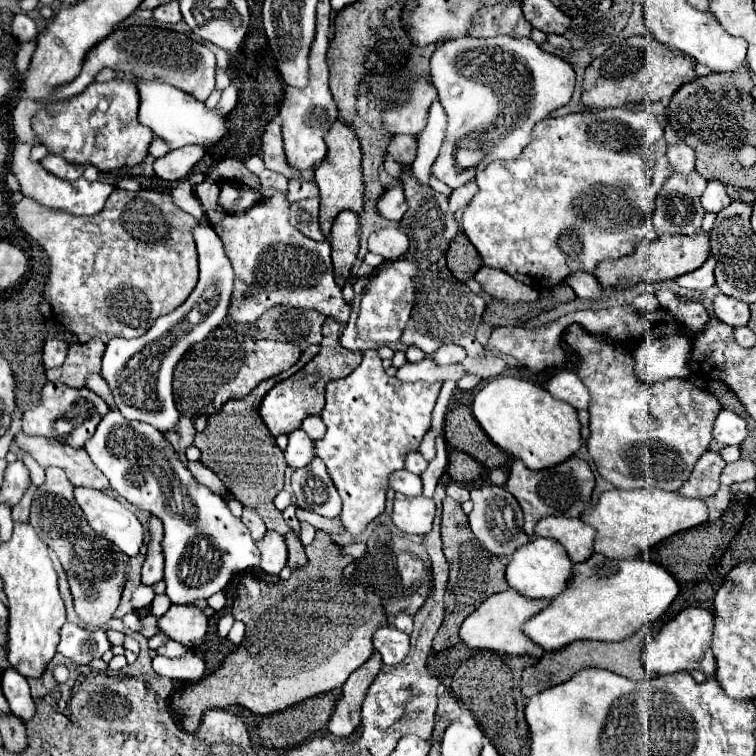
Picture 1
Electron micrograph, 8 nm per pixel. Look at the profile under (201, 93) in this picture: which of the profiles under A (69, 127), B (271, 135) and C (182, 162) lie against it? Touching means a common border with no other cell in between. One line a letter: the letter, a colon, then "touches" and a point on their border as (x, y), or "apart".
A: touches (72, 96)
B: apart
C: apart

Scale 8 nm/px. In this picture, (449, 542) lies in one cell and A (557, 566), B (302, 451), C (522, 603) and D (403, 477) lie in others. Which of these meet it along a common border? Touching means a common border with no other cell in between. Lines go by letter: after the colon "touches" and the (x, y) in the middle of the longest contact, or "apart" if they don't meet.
A: touches (505, 575)
B: apart
C: touches (476, 608)
D: apart

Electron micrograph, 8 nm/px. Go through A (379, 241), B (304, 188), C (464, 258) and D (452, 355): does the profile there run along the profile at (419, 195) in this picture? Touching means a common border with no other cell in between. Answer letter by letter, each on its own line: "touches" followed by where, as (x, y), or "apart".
A: touches (408, 239)
B: apart
C: touches (450, 270)
D: touches (452, 343)

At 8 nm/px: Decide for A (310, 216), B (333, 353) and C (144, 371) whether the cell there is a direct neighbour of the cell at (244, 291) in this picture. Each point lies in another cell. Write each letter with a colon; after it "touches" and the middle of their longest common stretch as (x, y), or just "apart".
A: touches (299, 230)
B: touches (336, 319)
C: touches (227, 256)

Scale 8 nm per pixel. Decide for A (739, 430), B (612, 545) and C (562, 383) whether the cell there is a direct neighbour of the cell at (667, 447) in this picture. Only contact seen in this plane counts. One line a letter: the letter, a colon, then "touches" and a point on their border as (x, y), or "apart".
A: touches (714, 422)
B: touches (645, 487)
C: touches (585, 386)

